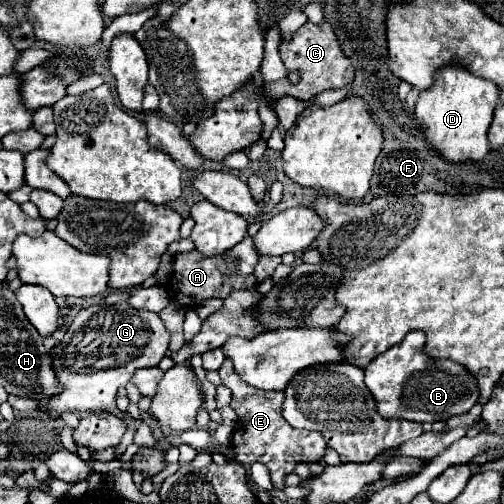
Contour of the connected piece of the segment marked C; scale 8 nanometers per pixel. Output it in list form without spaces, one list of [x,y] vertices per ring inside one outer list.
[[[322,21],[318,25],[314,23],[304,23],[290,41],[282,41],[278,45],[280,57],[284,61],[284,67],[288,71],[300,71],[302,73],[302,81],[298,85],[292,85],[288,79],[278,79],[270,85],[262,85],[260,93],[264,95],[264,99],[274,99],[278,101],[280,97],[284,97],[286,93],[292,93],[294,99],[300,101],[308,101],[314,95],[326,91],[326,89],[338,89],[344,87],[346,83],[350,83],[354,79],[354,65],[352,61],[342,53],[340,43],[336,39],[336,33],[332,29],[332,25],[328,21]]]

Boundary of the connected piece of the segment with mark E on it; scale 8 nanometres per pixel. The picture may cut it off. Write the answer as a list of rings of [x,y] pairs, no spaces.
[[[224,359],[218,373],[222,377],[222,383],[232,389],[230,407],[238,415],[236,425],[234,425],[234,433],[232,433],[232,449],[230,449],[234,461],[238,461],[240,465],[252,465],[256,461],[264,463],[270,471],[272,483],[278,489],[284,489],[286,475],[294,473],[294,467],[298,463],[314,463],[324,457],[326,441],[322,439],[322,435],[318,435],[318,431],[294,429],[282,417],[284,391],[258,391],[256,387],[242,383],[242,379],[238,379],[230,359]]]

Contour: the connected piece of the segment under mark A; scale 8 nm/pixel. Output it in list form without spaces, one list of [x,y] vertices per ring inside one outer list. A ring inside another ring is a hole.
[[[246,237],[232,249],[228,249],[222,255],[216,257],[204,257],[200,251],[188,251],[188,253],[178,253],[174,263],[176,263],[176,273],[172,275],[172,285],[170,291],[176,291],[176,301],[182,303],[184,307],[196,307],[198,303],[218,297],[226,299],[230,291],[236,289],[256,289],[256,277],[254,277],[254,267],[260,259],[260,253],[254,247],[254,241]]]

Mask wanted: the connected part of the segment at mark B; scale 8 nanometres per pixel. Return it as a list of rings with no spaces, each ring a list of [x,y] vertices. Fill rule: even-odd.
[[[412,331],[402,343],[378,355],[364,369],[366,387],[376,399],[378,413],[384,417],[400,417],[418,423],[434,423],[452,415],[466,413],[478,401],[478,381],[460,363],[450,359],[432,359],[424,351],[424,331]],[[420,355],[430,361],[430,371],[420,371]]]

